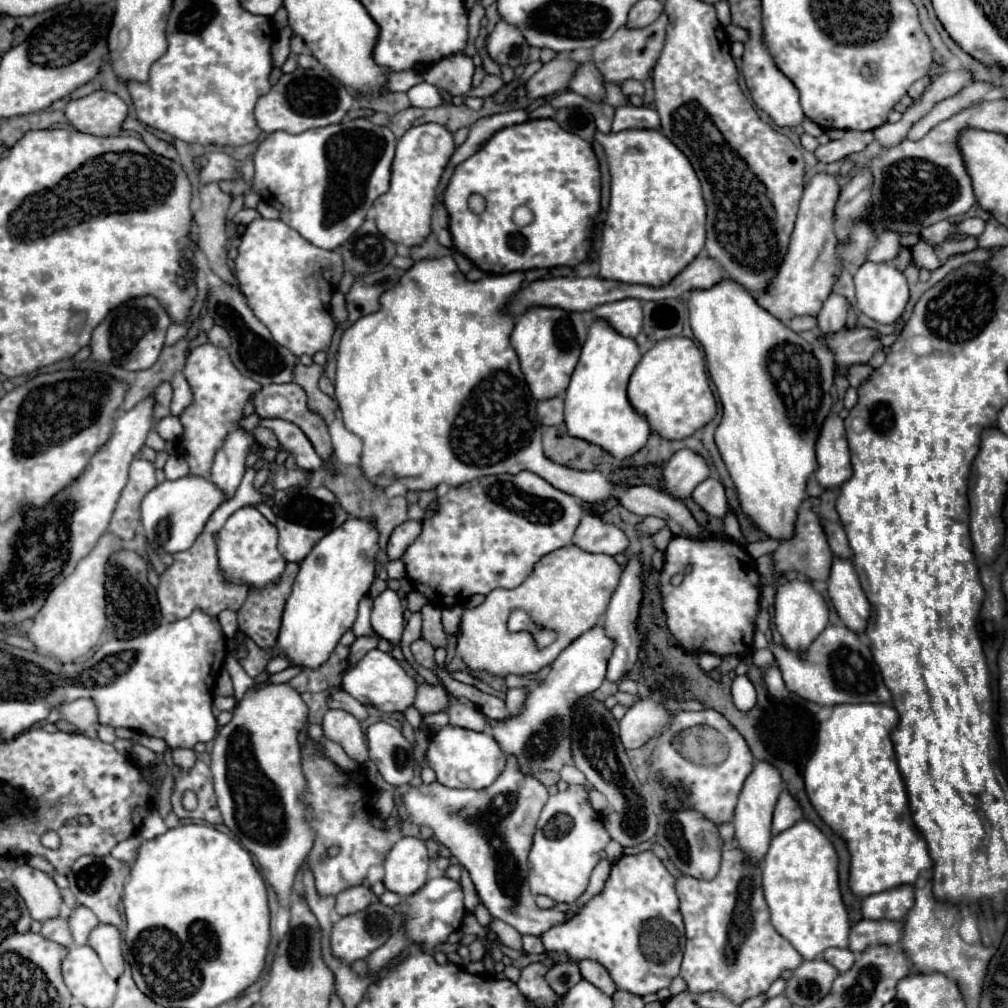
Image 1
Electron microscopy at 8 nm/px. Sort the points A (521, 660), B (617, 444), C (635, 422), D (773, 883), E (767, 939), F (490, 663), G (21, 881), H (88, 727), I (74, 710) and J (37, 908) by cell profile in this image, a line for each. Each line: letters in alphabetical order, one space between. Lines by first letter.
A F
B C
D
E
G J
H I

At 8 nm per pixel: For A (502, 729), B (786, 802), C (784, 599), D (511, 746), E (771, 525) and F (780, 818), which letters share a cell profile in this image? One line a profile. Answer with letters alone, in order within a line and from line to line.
A D
B F
C
E

